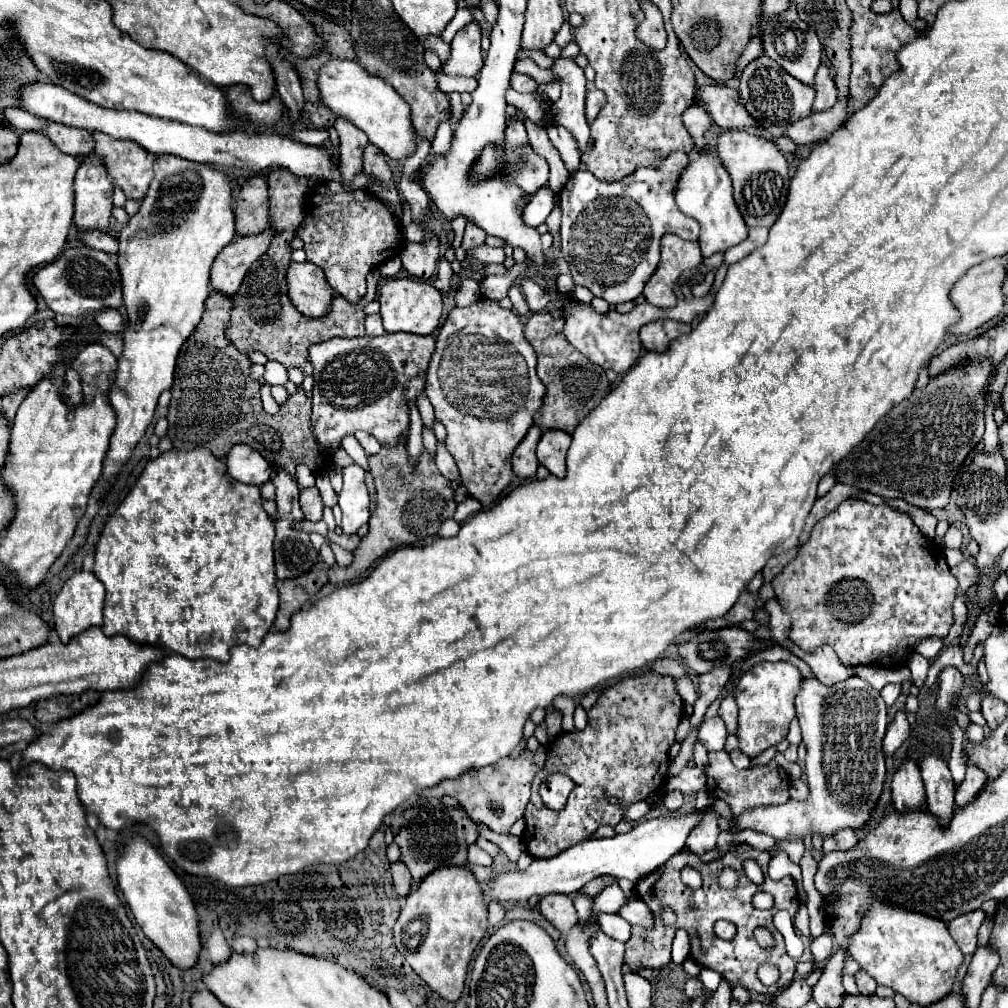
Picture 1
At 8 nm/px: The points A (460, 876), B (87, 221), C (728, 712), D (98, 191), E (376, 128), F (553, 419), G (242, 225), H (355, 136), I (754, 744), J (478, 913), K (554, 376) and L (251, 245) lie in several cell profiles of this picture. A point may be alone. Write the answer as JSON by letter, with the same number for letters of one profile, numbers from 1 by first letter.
{"A":1,"B":2,"C":3,"D":2,"E":4,"F":5,"G":6,"H":7,"I":8,"J":1,"K":5,"L":9}

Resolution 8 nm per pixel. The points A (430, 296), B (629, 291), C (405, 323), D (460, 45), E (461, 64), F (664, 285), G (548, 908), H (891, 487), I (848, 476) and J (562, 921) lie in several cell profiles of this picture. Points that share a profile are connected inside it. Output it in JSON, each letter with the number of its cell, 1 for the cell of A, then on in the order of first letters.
{"A":1,"B":2,"C":1,"D":3,"E":3,"F":4,"G":5,"H":6,"I":6,"J":5}

